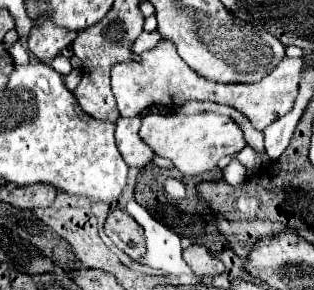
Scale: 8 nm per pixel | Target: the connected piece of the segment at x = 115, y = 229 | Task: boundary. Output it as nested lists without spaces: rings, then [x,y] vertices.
[[[112,211],[104,223],[104,231],[112,239],[112,243],[134,261],[138,261],[146,251],[142,227],[138,227],[138,223],[134,223],[134,219],[130,219],[126,211]]]

